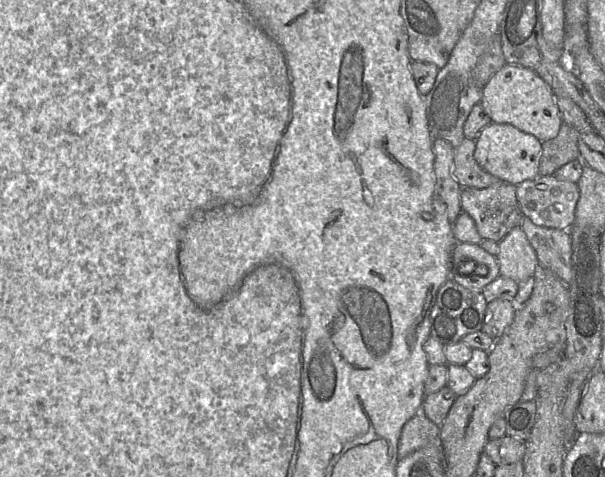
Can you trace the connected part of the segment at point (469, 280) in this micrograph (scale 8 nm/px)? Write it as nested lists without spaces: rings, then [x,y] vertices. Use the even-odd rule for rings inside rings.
[[[457,242],[452,251],[451,276],[460,285],[474,290],[483,288],[500,275],[497,258],[479,244]]]

